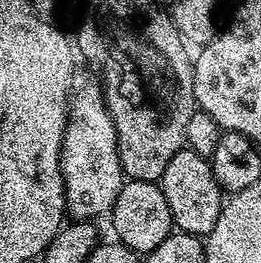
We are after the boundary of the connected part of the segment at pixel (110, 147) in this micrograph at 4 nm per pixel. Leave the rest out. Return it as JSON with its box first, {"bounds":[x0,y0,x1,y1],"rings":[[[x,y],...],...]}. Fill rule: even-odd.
{"bounds":[61,82,123,221],"rings":[[[96,82],[87,84],[85,87],[85,99],[74,98],[69,108],[69,120],[65,126],[65,136],[63,137],[63,145],[61,146],[61,176],[65,182],[65,209],[70,220],[93,221],[98,218],[96,215],[108,216],[110,212],[112,212],[113,206],[115,205],[115,197],[119,197],[119,189],[123,182],[123,172],[121,169],[121,162],[119,161],[115,125],[111,121],[111,113],[105,108],[105,96]]]}

